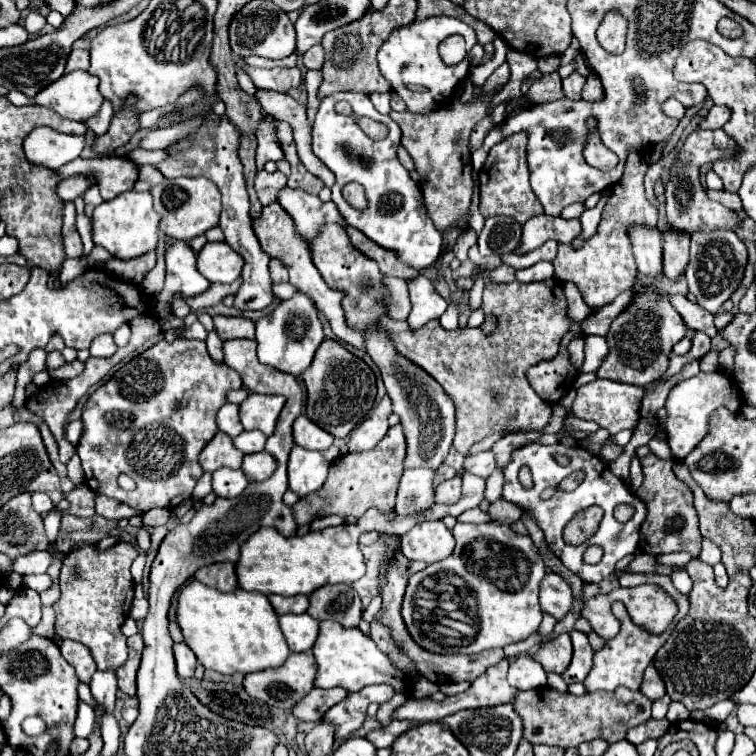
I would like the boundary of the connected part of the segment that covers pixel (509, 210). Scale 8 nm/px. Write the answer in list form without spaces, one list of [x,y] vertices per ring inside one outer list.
[[[513,134],[505,142],[495,144],[479,172],[479,212],[483,218],[491,216],[513,216],[517,222],[525,224],[529,218],[543,214],[543,206],[529,186],[529,166],[527,166],[527,140],[529,134]]]

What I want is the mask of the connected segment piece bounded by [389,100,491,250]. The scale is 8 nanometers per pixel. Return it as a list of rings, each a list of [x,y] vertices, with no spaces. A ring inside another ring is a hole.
[[[479,100],[469,104],[449,104],[429,114],[413,114],[413,112],[391,112],[389,116],[399,124],[403,138],[401,144],[407,148],[415,162],[415,170],[421,178],[421,192],[425,200],[425,208],[435,228],[445,234],[445,250],[453,246],[453,222],[467,214],[473,194],[473,178],[471,178],[471,154],[467,148],[469,134],[473,126],[489,116],[491,100]]]

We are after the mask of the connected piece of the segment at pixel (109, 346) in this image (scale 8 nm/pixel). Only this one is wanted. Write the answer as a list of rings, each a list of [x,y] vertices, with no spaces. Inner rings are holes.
[[[101,334],[101,336],[97,336],[91,342],[89,350],[91,350],[91,356],[103,356],[103,358],[107,358],[107,356],[113,356],[115,354],[117,344],[113,342],[113,336],[111,334]]]

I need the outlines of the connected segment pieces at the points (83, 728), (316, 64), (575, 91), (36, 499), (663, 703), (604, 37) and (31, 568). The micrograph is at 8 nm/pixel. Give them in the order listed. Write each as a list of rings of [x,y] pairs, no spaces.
[[[79,702],[77,706],[77,720],[75,720],[75,736],[87,738],[93,732],[93,722],[95,722],[95,712],[89,704]]]
[[[313,46],[303,54],[303,64],[307,68],[321,68],[323,66],[323,48],[321,46]]]
[[[573,72],[563,80],[563,92],[569,100],[579,100],[581,98],[581,88],[585,84],[585,78],[579,72]]]
[[[33,492],[31,496],[33,496],[33,508],[35,508],[35,512],[47,514],[53,508],[53,502],[51,502],[51,498],[45,492]]]
[[[666,694],[663,698],[653,702],[652,703],[652,717],[655,719],[665,718],[670,703],[671,703],[671,699],[668,694]]]
[[[609,10],[597,30],[597,40],[607,52],[621,54],[627,42],[627,18],[617,10]]]
[[[31,552],[25,556],[19,556],[13,560],[13,572],[25,576],[25,574],[43,574],[51,564],[49,552]]]

